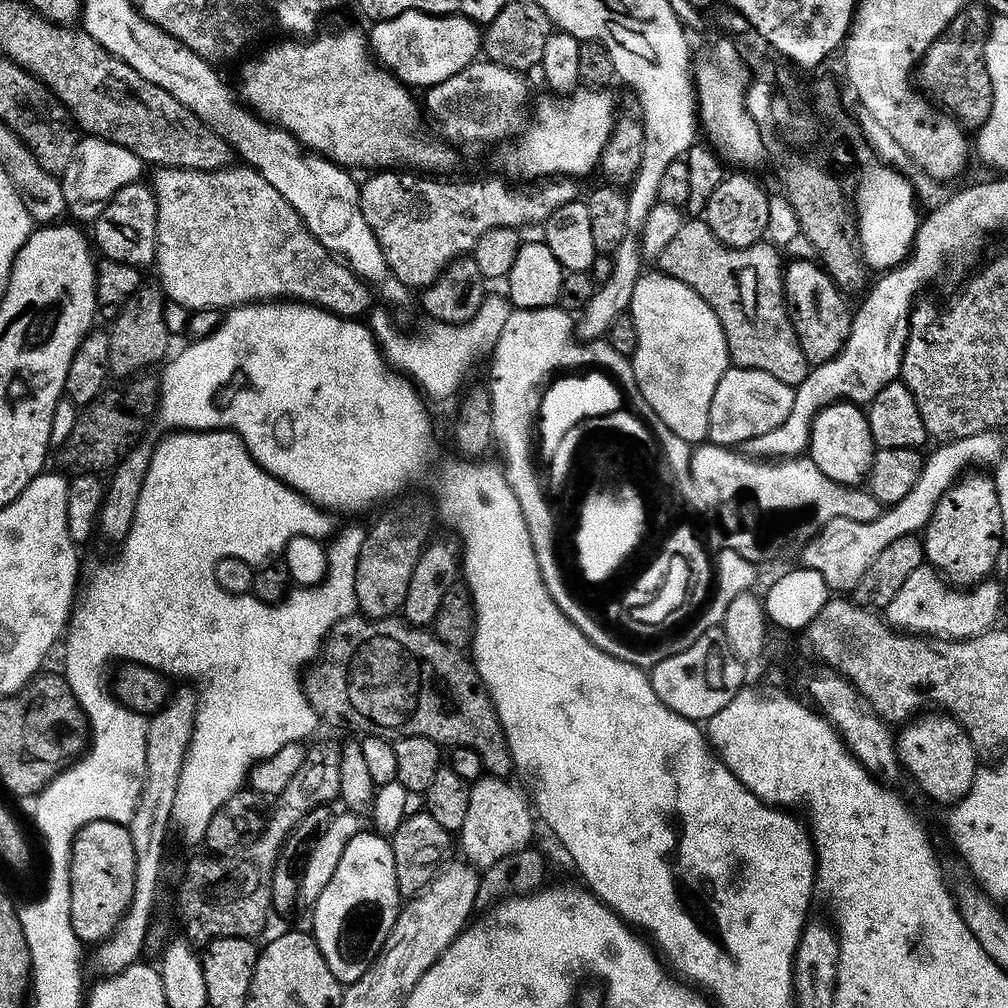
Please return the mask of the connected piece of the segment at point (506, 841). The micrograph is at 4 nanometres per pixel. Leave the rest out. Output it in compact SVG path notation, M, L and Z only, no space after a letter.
M485 774L478 780L471 781L470 803L466 813L466 819L462 821L462 830L458 833L458 848L464 851L463 859L467 863L483 870L494 866L502 858L519 852L521 848L529 847L532 840L532 816L534 820L534 809L529 797L519 787L508 784L507 779Z

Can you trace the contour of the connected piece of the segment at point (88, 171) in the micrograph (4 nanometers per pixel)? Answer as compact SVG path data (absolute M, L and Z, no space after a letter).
M84 136L74 150L74 158L70 158L70 166L66 166L64 175L59 177L67 211L72 216L76 215L77 221L94 222L108 199L122 186L137 183L141 179L140 171L145 171L145 168L144 161L126 150L126 146L118 146L96 136Z

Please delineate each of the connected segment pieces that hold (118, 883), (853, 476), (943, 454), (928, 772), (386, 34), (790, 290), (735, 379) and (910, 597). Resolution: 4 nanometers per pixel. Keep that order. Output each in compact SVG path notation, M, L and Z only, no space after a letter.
M95 820L82 826L82 830L72 839L70 858L70 926L74 926L74 934L81 945L95 946L120 927L134 898L135 878L134 842L130 842L128 825L115 824L109 820Z
M855 402L827 404L812 420L807 455L836 483L860 486L872 469L874 445L865 409Z
M996 430L970 434L966 438L950 440L936 446L932 453L927 453L924 469L920 471L918 482L897 504L891 505L882 515L872 522L856 522L846 517L834 518L826 522L824 527L799 552L801 565L810 570L818 570L833 593L851 593L866 574L866 566L878 558L879 552L886 550L894 538L917 535L928 527L928 519L934 514L936 503L942 498L946 489L956 483L958 477L970 464L995 465L1006 452L1001 433Z
M928 710L907 721L899 729L896 759L912 775L912 780L932 800L951 806L970 790L978 771L978 753L964 727L953 716L940 710Z
M410 10L394 18L375 21L370 28L370 51L401 84L427 90L446 82L482 52L482 28L465 16L435 16Z
M815 259L812 260L788 260L784 265L784 301L788 304L788 316L794 326L794 334L802 346L802 354L808 359L809 365L824 364L833 360L844 349L844 343L848 341L848 335L852 329L853 309L848 308L845 293L833 282L831 276Z
M729 367L718 382L718 390L714 390L714 402L710 402L710 426L708 440L713 444L725 446L744 446L756 436L774 430L790 414L790 406L794 406L795 387L786 382L778 382L774 374L766 374L762 370Z
M923 563L902 582L894 598L884 609L884 617L891 627L908 634L930 635L939 639L968 639L989 631L1000 612L1002 592L986 578L979 581L972 592L948 590L945 579L933 566Z

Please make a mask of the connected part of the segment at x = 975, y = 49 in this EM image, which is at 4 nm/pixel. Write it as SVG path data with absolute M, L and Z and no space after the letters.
M970 2L961 12L954 14L946 30L942 30L939 38L926 50L918 65L919 87L968 130L978 130L984 125L994 106L994 78L989 74L984 61L990 12L983 3L980 4Z

